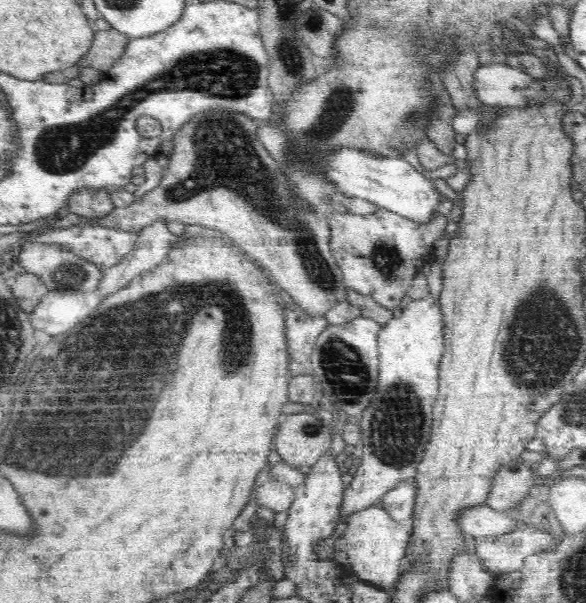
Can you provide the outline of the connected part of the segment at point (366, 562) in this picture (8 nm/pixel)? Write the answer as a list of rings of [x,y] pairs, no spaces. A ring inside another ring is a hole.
[[[367,507],[362,511],[351,514],[347,519],[345,548],[353,573],[360,581],[375,587],[393,587],[397,579],[401,579],[403,560],[410,548],[411,530],[409,524],[394,520],[379,507]]]

